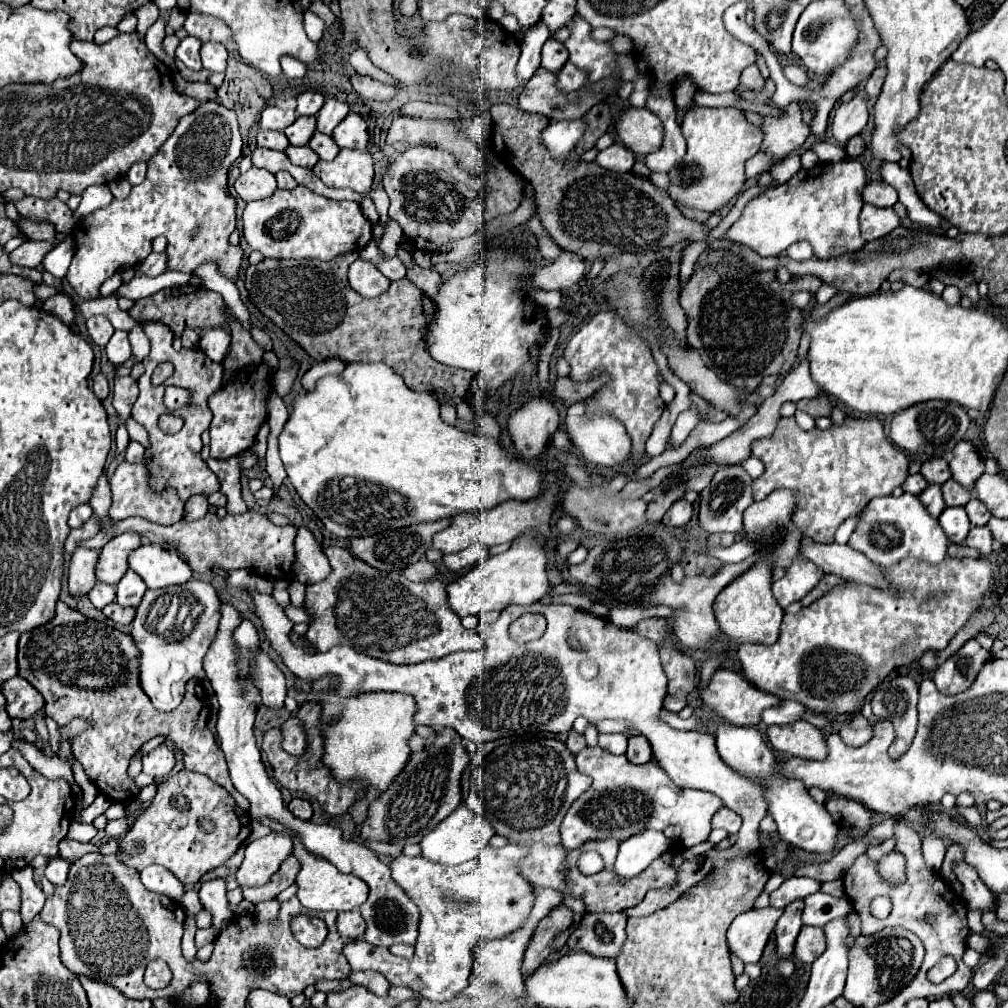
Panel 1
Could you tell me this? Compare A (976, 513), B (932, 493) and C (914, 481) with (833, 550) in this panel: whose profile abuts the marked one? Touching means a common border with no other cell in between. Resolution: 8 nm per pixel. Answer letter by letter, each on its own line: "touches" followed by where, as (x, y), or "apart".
A: apart
B: apart
C: apart

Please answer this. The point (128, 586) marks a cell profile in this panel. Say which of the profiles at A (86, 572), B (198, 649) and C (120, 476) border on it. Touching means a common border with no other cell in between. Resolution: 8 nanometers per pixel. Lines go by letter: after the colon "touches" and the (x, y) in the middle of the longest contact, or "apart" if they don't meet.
A: apart
B: touches (142, 598)
C: apart

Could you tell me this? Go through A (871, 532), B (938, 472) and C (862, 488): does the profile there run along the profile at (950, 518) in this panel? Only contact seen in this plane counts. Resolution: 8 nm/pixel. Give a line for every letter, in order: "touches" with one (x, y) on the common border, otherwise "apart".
A: touches (943, 530)
B: apart
C: apart

